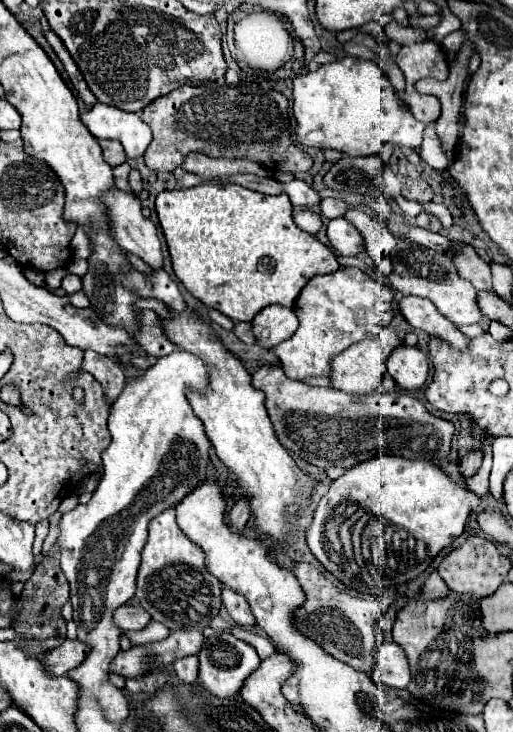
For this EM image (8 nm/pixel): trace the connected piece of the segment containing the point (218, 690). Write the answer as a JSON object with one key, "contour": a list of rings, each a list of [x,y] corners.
{"contour":[[[231,632],[213,634],[211,638],[205,638],[205,644],[199,652],[199,682],[211,694],[219,698],[231,698],[241,690],[245,678],[259,666],[259,662],[261,660],[249,642],[235,638]]]}

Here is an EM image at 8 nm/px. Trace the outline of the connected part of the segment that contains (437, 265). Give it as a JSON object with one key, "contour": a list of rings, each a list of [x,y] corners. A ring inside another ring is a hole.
{"contour":[[[399,240],[397,246],[393,248],[393,254],[389,254],[389,256],[393,262],[393,272],[389,276],[393,290],[399,290],[401,294],[413,294],[413,296],[431,300],[437,306],[437,310],[457,326],[473,324],[481,318],[481,310],[475,302],[475,296],[477,296],[475,288],[469,282],[459,278],[453,262],[445,254],[437,254],[437,252],[433,252],[425,246],[417,246],[415,242],[409,242],[409,240]]]}

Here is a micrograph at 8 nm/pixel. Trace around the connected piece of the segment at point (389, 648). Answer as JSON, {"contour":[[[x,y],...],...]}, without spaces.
{"contour":[[[383,642],[375,650],[373,680],[391,688],[407,688],[411,682],[407,656],[395,642]]]}

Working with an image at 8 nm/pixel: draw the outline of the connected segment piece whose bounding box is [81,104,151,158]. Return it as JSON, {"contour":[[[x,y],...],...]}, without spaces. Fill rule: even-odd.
{"contour":[[[95,104],[81,114],[81,120],[97,140],[119,140],[127,158],[143,156],[151,142],[151,128],[139,114],[133,112],[123,112],[107,104]]]}

